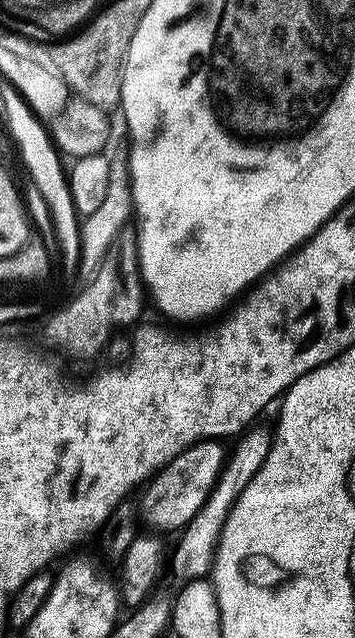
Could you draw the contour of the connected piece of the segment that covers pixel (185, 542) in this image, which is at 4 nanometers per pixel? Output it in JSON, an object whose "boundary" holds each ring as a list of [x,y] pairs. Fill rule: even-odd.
{"boundary":[[[255,428],[245,431],[235,441],[235,443],[237,442],[236,457],[233,460],[231,457],[230,463],[225,467],[220,480],[214,486],[210,498],[206,498],[202,510],[198,510],[198,514],[194,514],[191,522],[179,533],[180,541],[177,542],[176,549],[173,552],[171,549],[170,572],[172,568],[173,574],[180,579],[180,582],[203,580],[211,573],[212,561],[216,559],[216,547],[220,541],[222,530],[226,526],[226,518],[230,514],[234,502],[242,494],[242,490],[246,490],[250,478],[254,478],[254,474],[258,474],[262,462],[266,462],[266,454],[270,454],[272,436],[269,433],[264,433],[260,428]]]}

